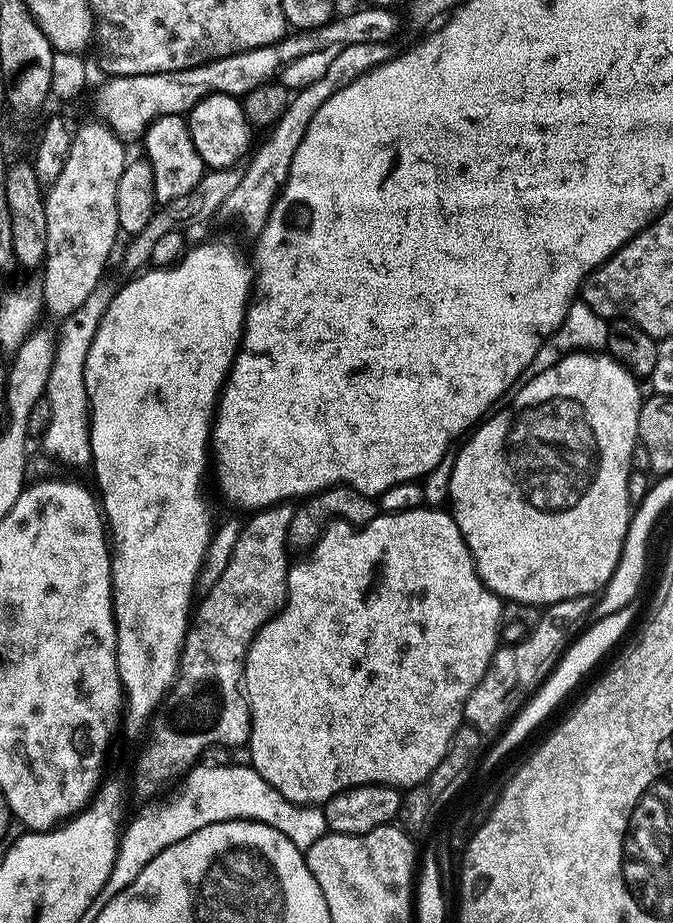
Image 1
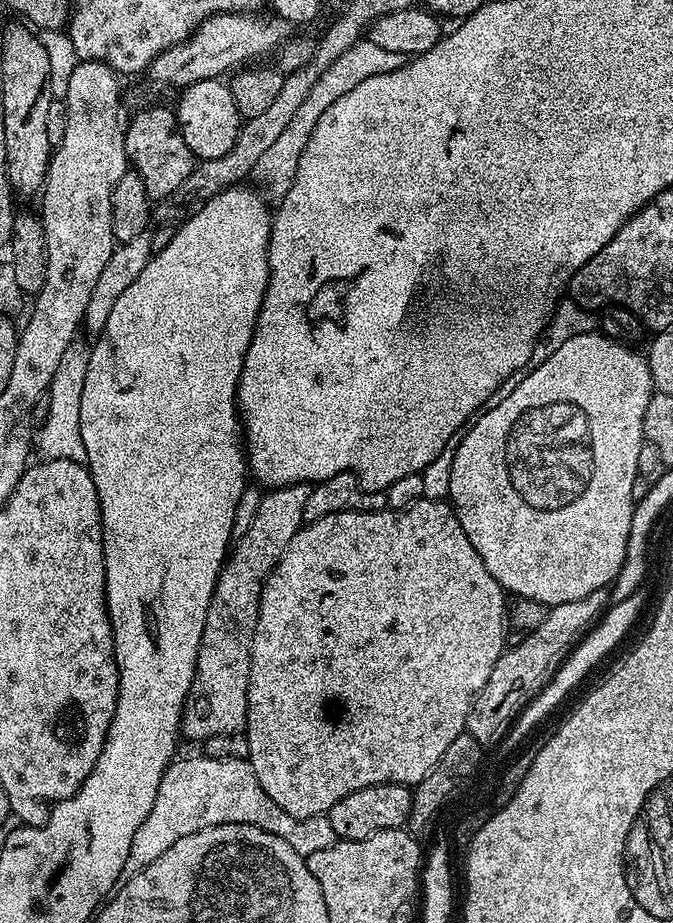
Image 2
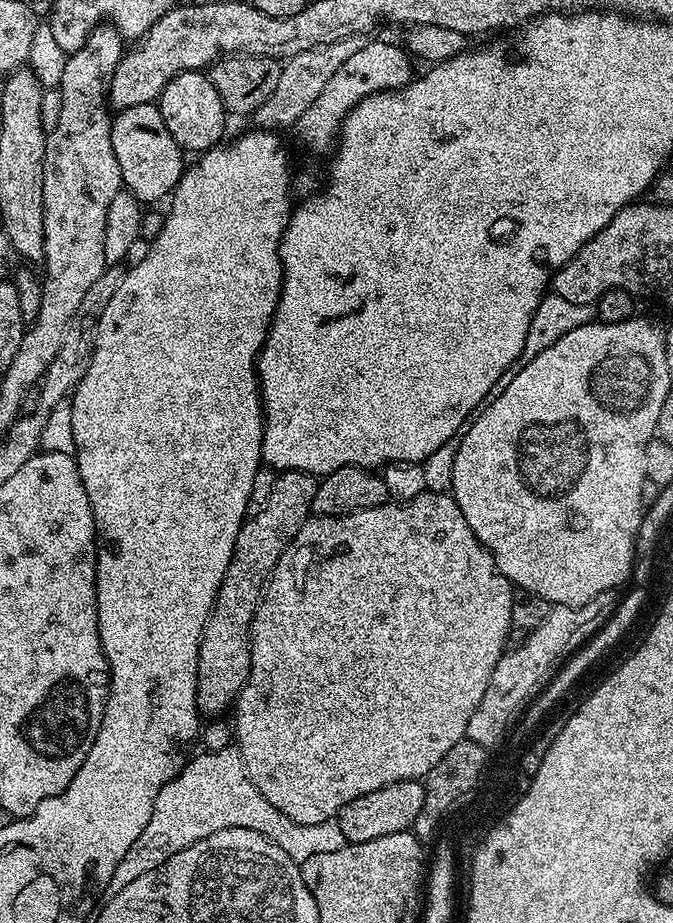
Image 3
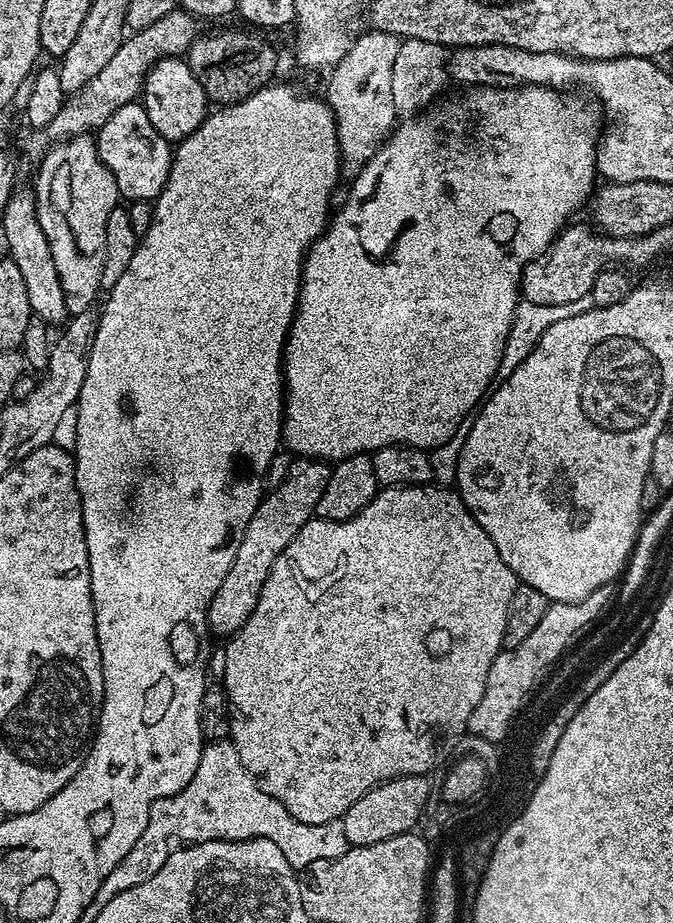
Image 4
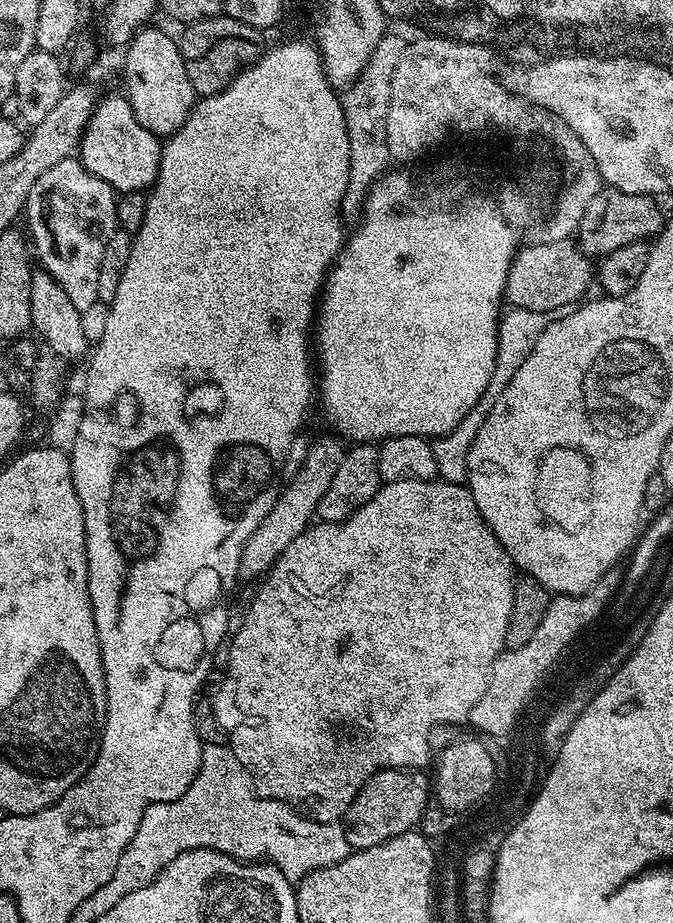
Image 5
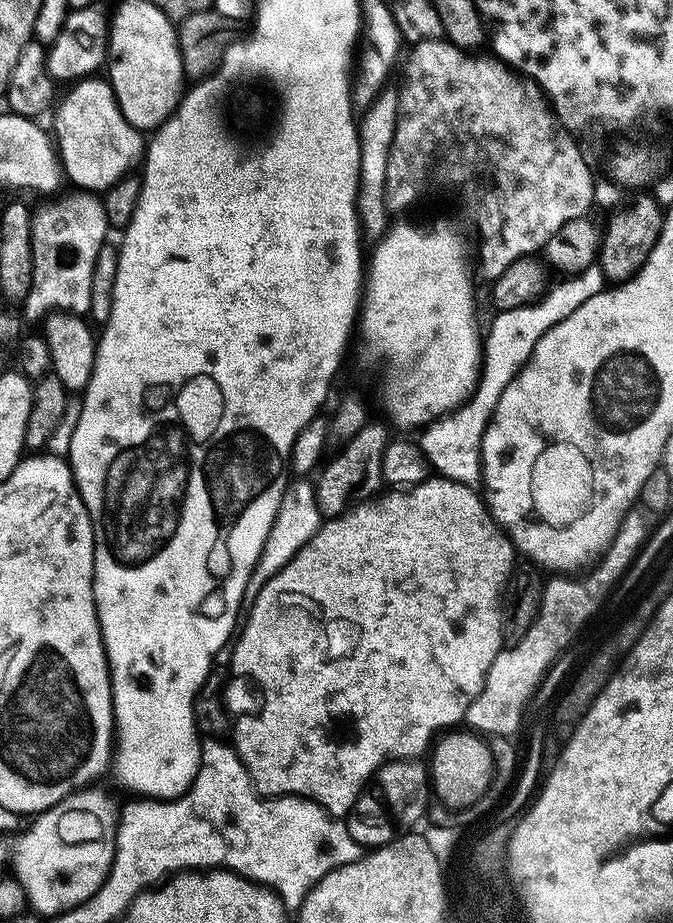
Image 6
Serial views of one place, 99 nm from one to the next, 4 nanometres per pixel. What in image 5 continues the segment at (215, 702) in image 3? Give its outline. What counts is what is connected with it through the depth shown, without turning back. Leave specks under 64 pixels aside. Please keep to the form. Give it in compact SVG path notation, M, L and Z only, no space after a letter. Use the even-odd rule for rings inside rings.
M331 434L318 440L312 440L308 445L308 453L301 468L296 474L279 489L276 501L272 503L272 509L262 518L262 522L246 538L242 546L242 554L238 562L238 576L241 581L253 580L259 581L267 573L268 569L275 564L276 559L281 556L304 531L310 527L316 516L316 507L318 502L322 502L322 494L330 486L330 481L338 471L338 466L342 462L346 451L346 444L339 435Z

